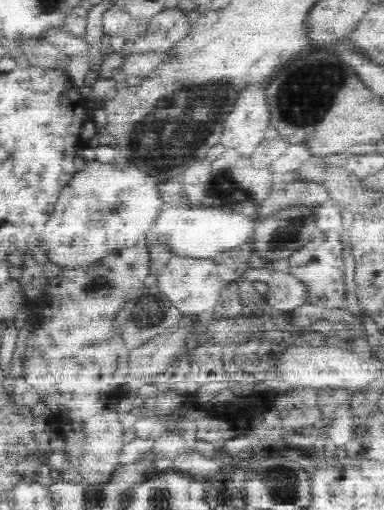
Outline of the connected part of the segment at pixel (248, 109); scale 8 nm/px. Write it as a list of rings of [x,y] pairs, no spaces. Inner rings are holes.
[[[249,83],[235,99],[231,113],[223,123],[223,147],[234,147],[251,155],[263,139],[271,123],[271,111],[267,103],[267,93],[261,83]]]

